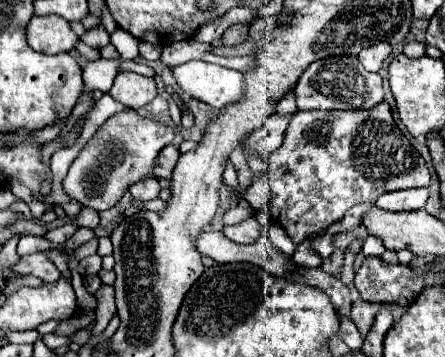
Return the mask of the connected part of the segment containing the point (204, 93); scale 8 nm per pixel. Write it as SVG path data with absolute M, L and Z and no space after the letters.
M191 60L171 68L179 88L213 108L223 108L243 98L243 74L217 64Z

